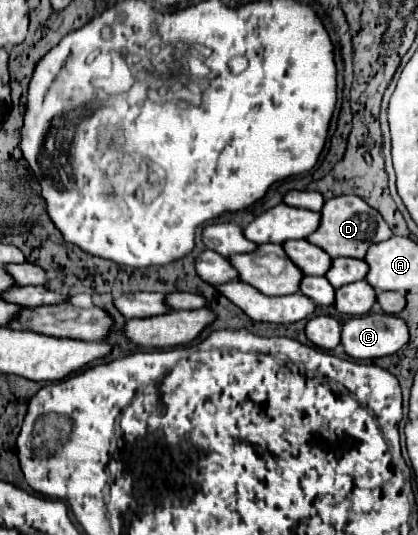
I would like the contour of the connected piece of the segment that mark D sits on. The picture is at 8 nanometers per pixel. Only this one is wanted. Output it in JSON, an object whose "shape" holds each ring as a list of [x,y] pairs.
{"shape":[[[336,196],[324,202],[324,208],[320,210],[320,226],[316,232],[312,232],[306,240],[310,244],[316,244],[324,252],[328,252],[332,258],[336,256],[350,256],[350,258],[364,258],[368,246],[374,242],[388,240],[392,236],[390,226],[384,222],[384,218],[378,214],[378,210],[370,208],[362,198],[358,196]]]}

